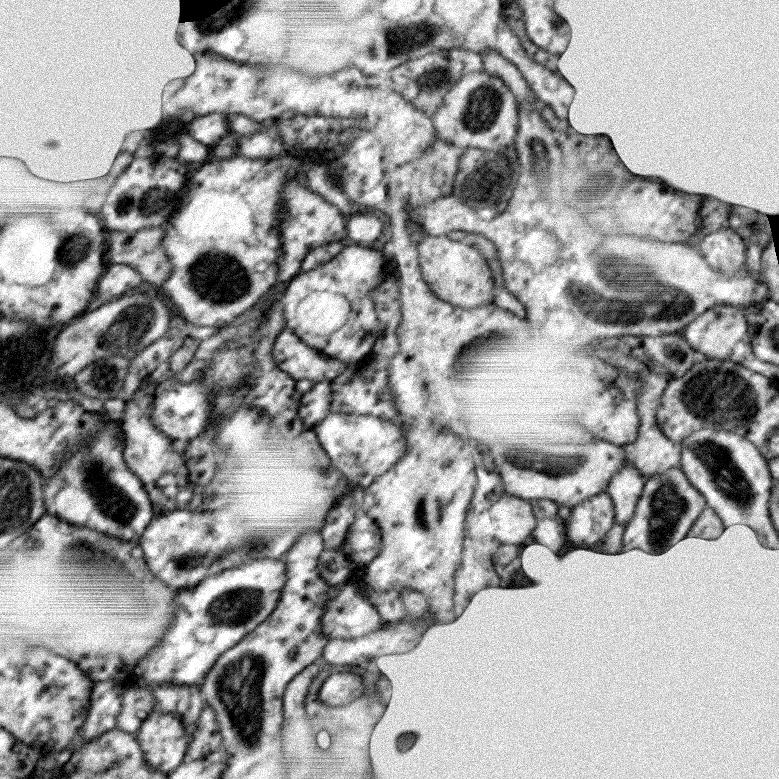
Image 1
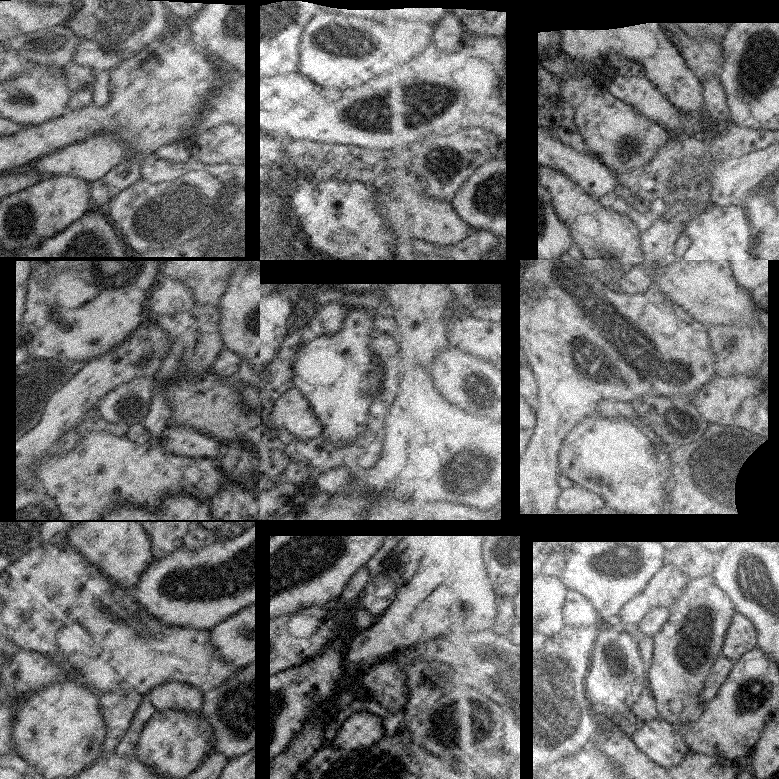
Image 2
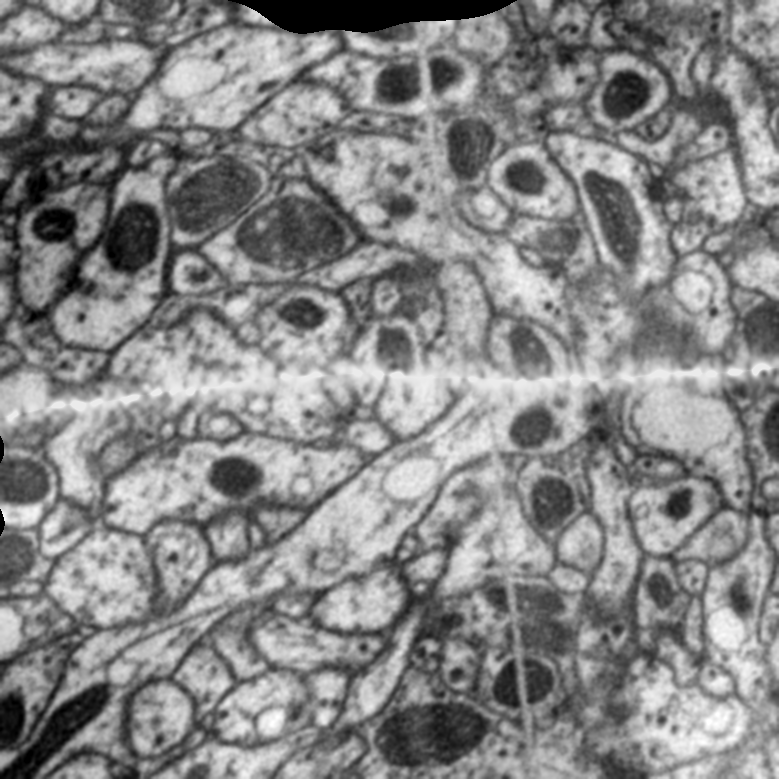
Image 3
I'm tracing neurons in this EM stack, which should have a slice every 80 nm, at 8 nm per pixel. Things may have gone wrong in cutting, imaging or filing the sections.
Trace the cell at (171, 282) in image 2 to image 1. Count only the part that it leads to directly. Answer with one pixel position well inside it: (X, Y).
(119, 279)

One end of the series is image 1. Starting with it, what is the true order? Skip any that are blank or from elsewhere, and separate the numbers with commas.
1, 2, 3

